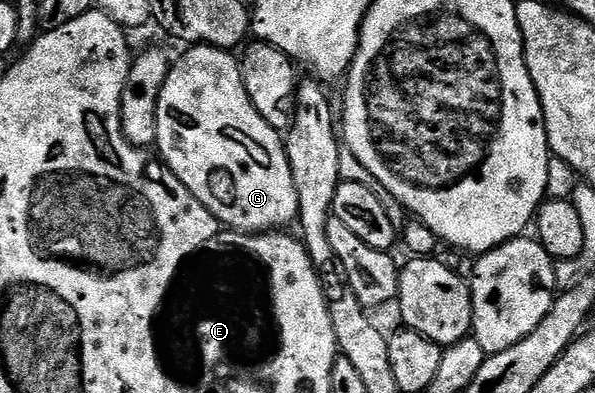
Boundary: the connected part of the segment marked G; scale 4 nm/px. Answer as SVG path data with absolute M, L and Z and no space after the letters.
M194 45L181 59L172 63L169 75L165 81L165 92L159 96L157 101L157 119L159 120L159 132L157 133L156 153L162 162L169 167L169 171L175 176L179 176L179 180L183 180L183 184L191 192L191 196L195 196L195 200L199 200L199 204L203 204L217 218L218 223L222 227L234 231L244 232L277 232L282 228L289 228L297 222L297 214L299 212L299 196L295 192L295 180L291 176L291 164L289 157L285 154L285 144L282 135L272 127L254 108L252 100L250 100L247 88L244 86L244 78L241 75L241 62L228 50L220 50L214 46Z

